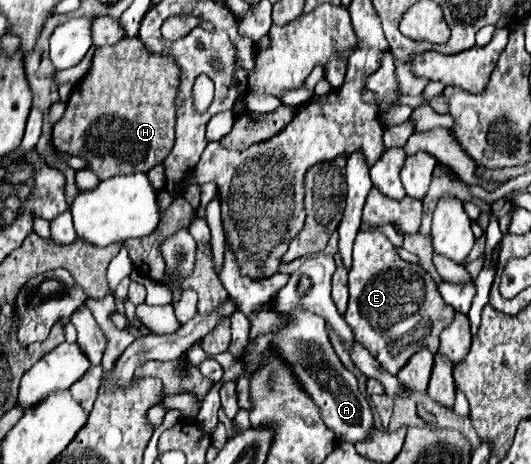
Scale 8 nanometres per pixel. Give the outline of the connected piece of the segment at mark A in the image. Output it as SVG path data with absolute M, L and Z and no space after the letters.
M293 313L293 317L295 317L293 323L275 329L275 333L269 333L267 337L259 337L253 347L249 345L243 361L249 365L249 369L255 369L265 349L269 347L277 349L279 353L283 353L283 357L287 357L287 361L291 361L291 365L295 365L295 373L299 373L299 381L303 381L307 393L315 397L315 403L321 409L321 417L325 425L337 435L339 441L359 443L369 439L371 431L375 431L373 411L365 395L359 391L355 375L349 369L345 369L339 357L335 355L327 337L325 321L313 313Z

